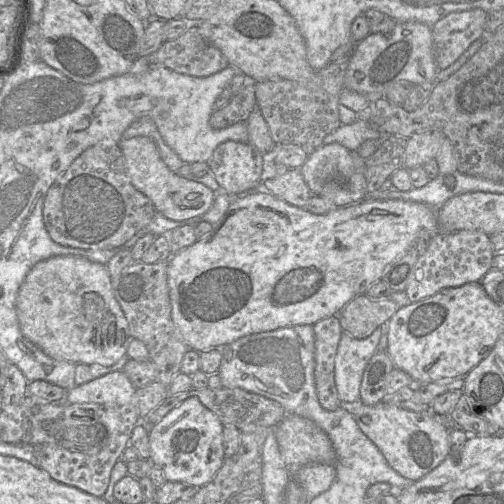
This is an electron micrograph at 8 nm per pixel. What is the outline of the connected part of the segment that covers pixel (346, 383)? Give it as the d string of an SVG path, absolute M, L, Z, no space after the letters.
M379 327L367 338L357 339L342 333L336 357L334 378L341 402L357 404L360 401L360 386L364 370L378 350L382 334Z

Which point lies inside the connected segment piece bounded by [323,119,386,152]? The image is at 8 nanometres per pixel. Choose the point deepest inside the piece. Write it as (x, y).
(351, 136)

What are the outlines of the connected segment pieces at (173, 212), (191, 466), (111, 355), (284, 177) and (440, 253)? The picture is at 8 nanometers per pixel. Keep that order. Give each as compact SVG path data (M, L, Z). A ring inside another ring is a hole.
M146 136L120 140L126 171L136 189L146 195L156 211L174 221L183 221L207 212L212 206L215 192L206 185L188 180L171 171L163 162L155 142Z
M188 398L178 407L172 409L149 433L151 462L160 468L167 481L189 484L201 488L209 483L226 459L223 446L224 425L219 418L207 409L198 398Z
M54 256L36 263L18 291L16 311L23 336L57 361L109 367L127 355L133 339L125 314L114 296L106 265L81 256Z
M289 169L283 174L262 181L262 189L269 191L291 205L302 207L313 195L300 169Z
M462 230L455 233L438 233L431 240L426 252L419 256L410 277L406 289L410 303L431 297L445 288L479 281L481 283L484 275L492 269L495 254L489 235L483 232Z

